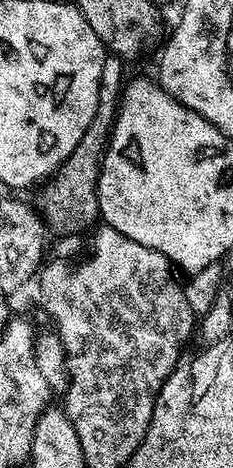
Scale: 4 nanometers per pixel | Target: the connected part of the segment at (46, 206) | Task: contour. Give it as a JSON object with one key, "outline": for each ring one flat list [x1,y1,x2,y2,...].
{"outline":[[108,55,103,66,103,73,99,82,99,101,95,108,95,117,88,125,87,132,75,150,64,161,64,164,52,175,41,188,41,196,38,211,42,219,53,235,75,234,98,219,98,172,100,161,104,157,105,148,108,145,109,137,116,122,117,109,120,106,121,91,123,89,124,61,117,55]]}

